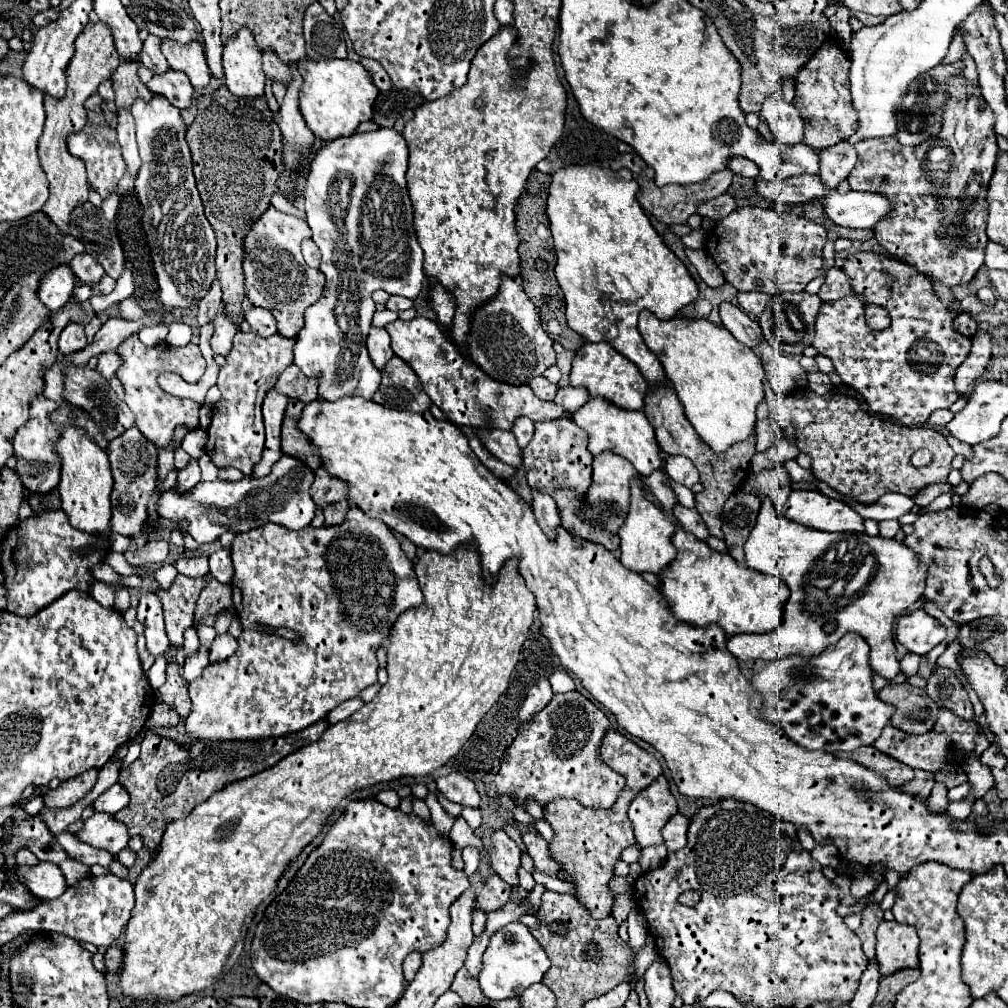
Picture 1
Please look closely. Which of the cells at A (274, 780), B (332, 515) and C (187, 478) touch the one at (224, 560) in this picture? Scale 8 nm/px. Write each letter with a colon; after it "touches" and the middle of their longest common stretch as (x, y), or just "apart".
A: apart
B: apart
C: apart

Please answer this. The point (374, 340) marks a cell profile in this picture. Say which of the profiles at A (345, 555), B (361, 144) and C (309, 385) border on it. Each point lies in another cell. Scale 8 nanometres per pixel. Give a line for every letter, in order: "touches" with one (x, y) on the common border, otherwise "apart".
A: apart
B: touches (368, 353)
C: apart

